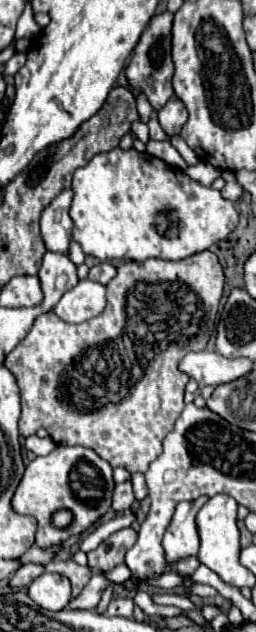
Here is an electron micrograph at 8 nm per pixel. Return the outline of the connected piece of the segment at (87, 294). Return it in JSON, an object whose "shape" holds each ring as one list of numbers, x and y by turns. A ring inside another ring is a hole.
{"shape":[[84,279,74,289,66,291,56,303,54,313,66,323,84,323,100,315,106,307,106,287,102,283]]}

